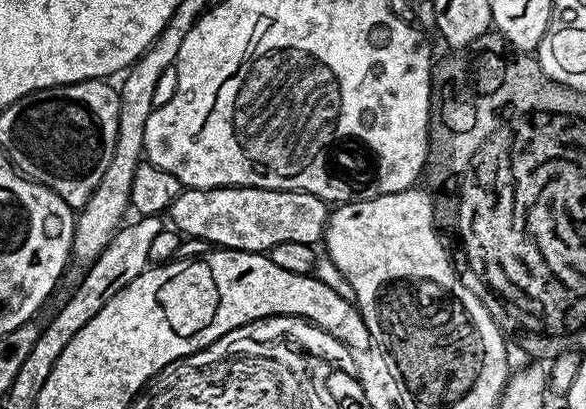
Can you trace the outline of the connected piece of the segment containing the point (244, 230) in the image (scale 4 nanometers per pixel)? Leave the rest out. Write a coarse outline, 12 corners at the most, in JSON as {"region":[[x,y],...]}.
{"region":[[189,189],[180,234],[267,253],[318,246],[328,202],[284,189]]}

